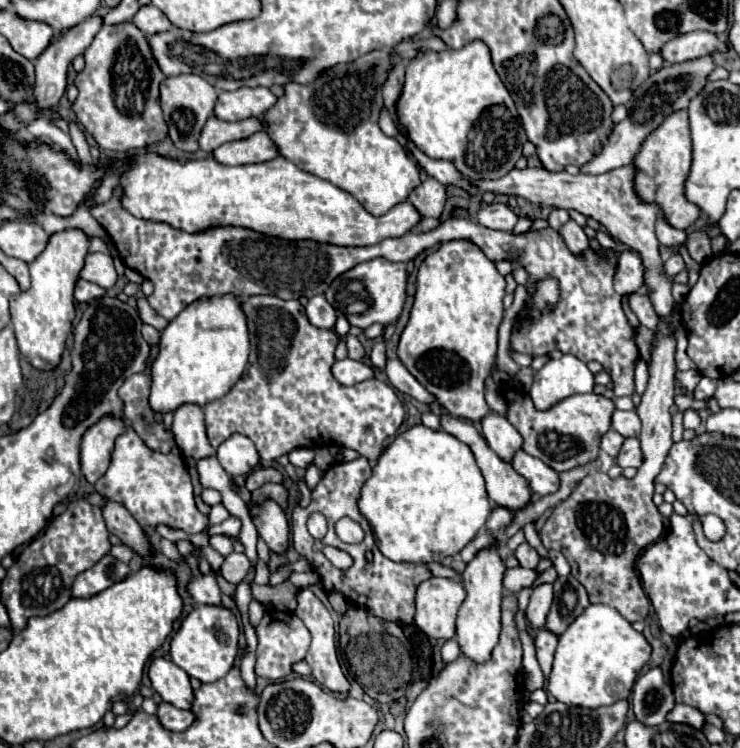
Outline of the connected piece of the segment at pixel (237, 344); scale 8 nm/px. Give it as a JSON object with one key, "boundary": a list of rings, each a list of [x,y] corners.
{"boundary":[[[234,294],[198,298],[188,304],[164,330],[160,354],[152,364],[150,406],[156,412],[176,410],[184,402],[208,404],[222,398],[248,364],[250,340],[242,304]]]}

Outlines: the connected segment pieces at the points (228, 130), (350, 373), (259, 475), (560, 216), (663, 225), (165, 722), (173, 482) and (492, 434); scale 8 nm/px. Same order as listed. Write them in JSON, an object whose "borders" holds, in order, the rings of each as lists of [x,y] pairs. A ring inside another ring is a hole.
{"borders":[[[[210,116],[208,122],[204,124],[198,144],[204,152],[214,152],[218,146],[224,142],[232,140],[242,140],[252,136],[256,130],[262,130],[262,122],[258,118],[246,118],[240,122],[222,122],[216,116]]],[[[344,358],[344,360],[336,360],[332,364],[332,374],[340,384],[352,386],[352,384],[358,384],[358,382],[364,382],[364,380],[372,378],[374,370],[370,366],[366,366],[364,362]]],[[[256,468],[246,476],[246,488],[250,492],[258,490],[262,484],[268,484],[268,482],[280,484],[280,482],[284,482],[284,474],[276,468]]],[[[554,208],[554,210],[550,212],[550,216],[548,216],[548,224],[550,224],[550,228],[554,228],[556,232],[558,232],[568,220],[570,220],[570,214],[568,214],[566,210],[560,210],[560,208]]],[[[660,214],[658,220],[656,220],[656,238],[664,246],[680,246],[680,244],[686,242],[686,232],[670,226],[666,222],[666,218]]],[[[162,702],[158,706],[158,720],[170,732],[182,732],[194,722],[194,714],[190,710],[178,710],[172,704]]],[[[132,428],[116,438],[116,448],[112,452],[112,464],[108,472],[96,483],[95,490],[110,502],[122,504],[138,522],[144,526],[146,534],[152,536],[158,524],[168,524],[170,528],[184,530],[188,536],[202,532],[208,526],[208,516],[200,514],[194,504],[190,474],[184,466],[180,450],[170,454],[156,454],[140,442]]],[[[490,412],[482,418],[482,432],[488,442],[488,446],[504,460],[512,462],[516,450],[522,448],[522,438],[518,430],[500,414]]]]}

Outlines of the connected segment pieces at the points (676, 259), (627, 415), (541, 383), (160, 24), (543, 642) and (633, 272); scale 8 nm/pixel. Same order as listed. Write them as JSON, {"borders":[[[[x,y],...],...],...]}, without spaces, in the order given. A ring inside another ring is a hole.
{"borders":[[[[672,254],[672,256],[666,260],[664,266],[666,266],[666,274],[668,274],[668,276],[676,276],[678,272],[684,270],[684,260],[682,260],[680,254]]],[[[616,410],[614,416],[612,416],[612,428],[616,432],[620,432],[624,438],[630,438],[630,436],[638,436],[640,434],[642,422],[640,422],[640,418],[638,418],[636,412]]],[[[564,354],[558,360],[548,360],[544,368],[536,372],[534,384],[530,388],[530,398],[536,410],[548,410],[560,400],[572,394],[592,392],[592,388],[594,374],[586,368],[586,364],[572,354]]],[[[148,4],[142,6],[136,16],[132,18],[132,22],[144,32],[144,34],[156,34],[156,32],[166,32],[172,28],[170,20],[166,18],[166,14],[162,10],[158,10],[156,6]]],[[[540,630],[536,636],[536,658],[540,662],[540,668],[544,672],[544,676],[550,674],[552,670],[552,662],[554,662],[554,652],[556,652],[556,642],[558,638],[554,634],[548,634],[546,630]]],[[[624,250],[618,258],[616,274],[614,274],[614,288],[618,294],[632,294],[644,284],[644,268],[640,256],[632,250]]]]}

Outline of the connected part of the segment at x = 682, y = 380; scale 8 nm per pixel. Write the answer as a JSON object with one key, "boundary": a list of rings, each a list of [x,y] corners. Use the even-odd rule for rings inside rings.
{"boundary":[[[678,370],[676,374],[676,388],[686,388],[688,392],[692,392],[700,382],[700,374],[692,372],[692,370]]]}

